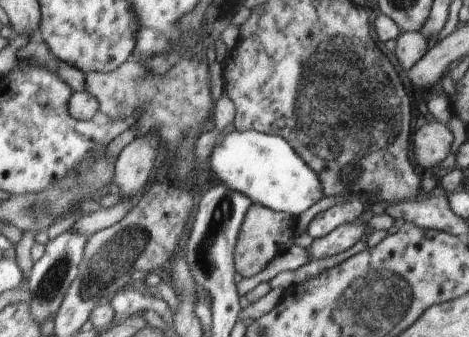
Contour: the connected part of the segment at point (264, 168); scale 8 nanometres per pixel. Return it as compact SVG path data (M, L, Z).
M254 129L232 131L220 145L213 147L209 160L213 183L224 182L228 189L246 195L252 205L290 213L296 218L324 196L320 177L300 159L286 139L276 134Z

